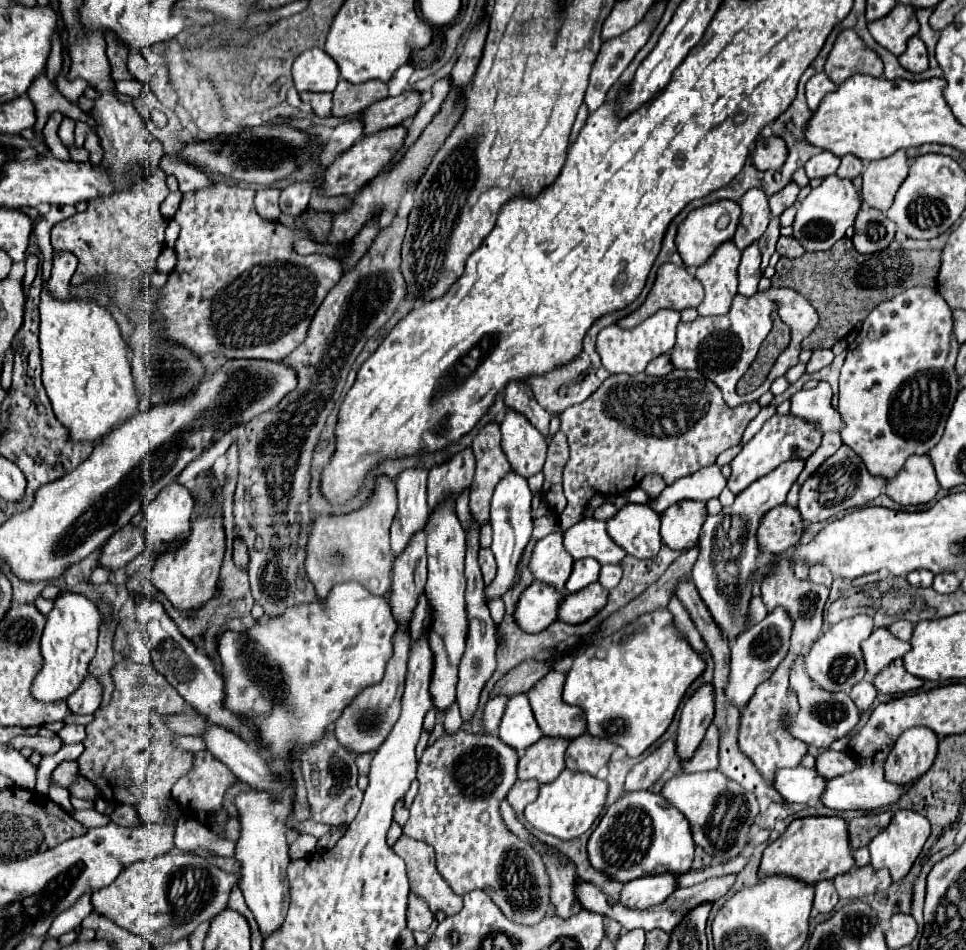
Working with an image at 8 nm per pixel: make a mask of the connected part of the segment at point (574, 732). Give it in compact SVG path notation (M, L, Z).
M552 670L530 688L528 700L544 736L560 734L572 740L586 732L586 716L582 708L562 700L564 682L566 674Z

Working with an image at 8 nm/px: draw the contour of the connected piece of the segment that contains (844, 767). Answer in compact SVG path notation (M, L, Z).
M826 750L824 754L820 754L816 758L816 772L824 778L834 778L840 774L846 774L850 770L854 770L858 764L854 764L854 760L850 760L850 756L846 756L844 752L834 752L834 750Z

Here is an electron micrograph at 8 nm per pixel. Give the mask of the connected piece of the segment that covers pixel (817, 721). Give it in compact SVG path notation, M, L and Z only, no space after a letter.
M804 656L796 658L792 668L790 668L790 692L798 696L798 704L800 704L800 710L796 714L786 714L786 728L788 732L806 742L806 744L812 744L812 746L818 746L818 748L828 748L834 740L842 738L844 734L848 734L860 720L860 712L858 708L854 706L854 702L850 700L848 694L844 692L826 692L818 686L814 686L814 682L808 678L808 674L804 672Z

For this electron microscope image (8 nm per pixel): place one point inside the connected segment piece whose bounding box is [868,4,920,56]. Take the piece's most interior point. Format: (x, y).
(892, 32)

